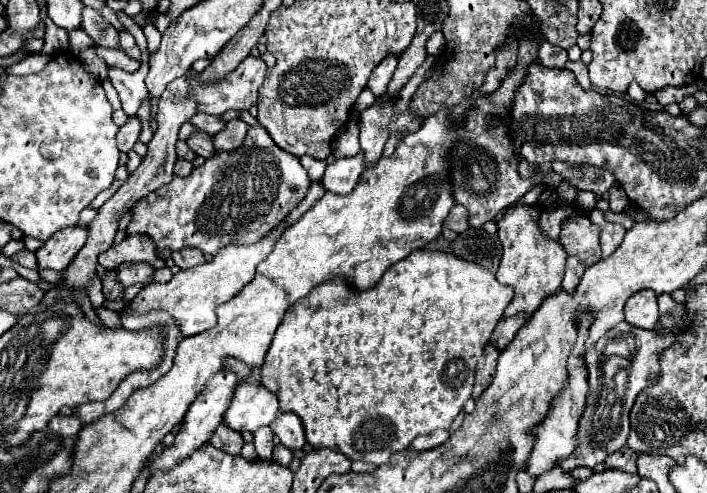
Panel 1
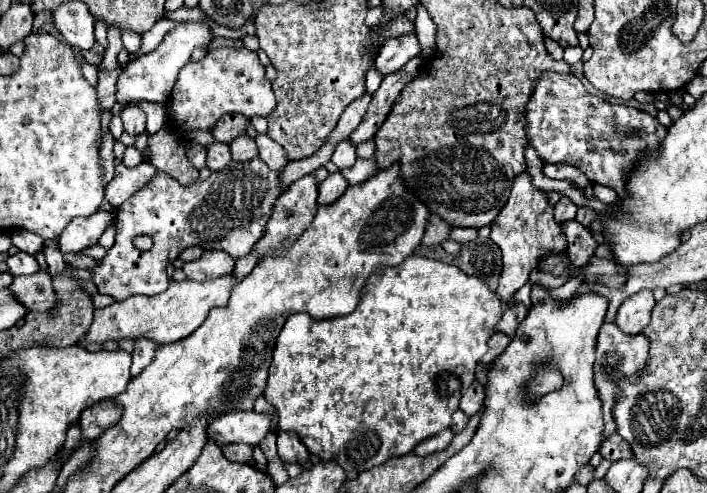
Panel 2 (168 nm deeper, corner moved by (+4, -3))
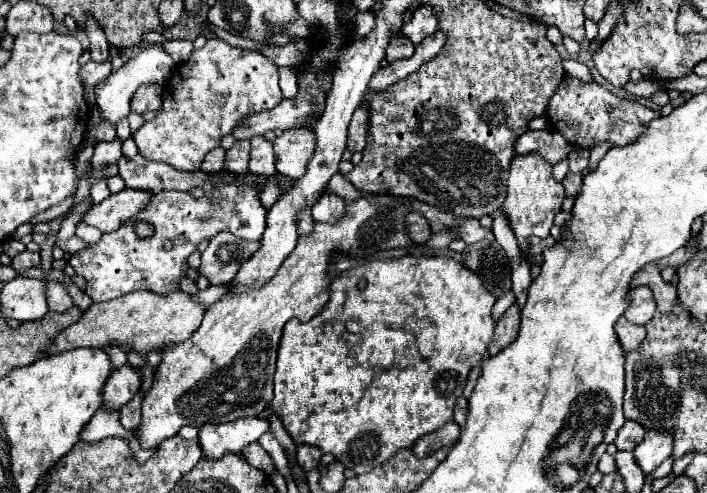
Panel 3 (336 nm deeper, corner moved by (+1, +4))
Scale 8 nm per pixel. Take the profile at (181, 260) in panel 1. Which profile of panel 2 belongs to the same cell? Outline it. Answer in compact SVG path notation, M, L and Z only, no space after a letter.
M217 249L203 251L201 259L185 263L183 267L187 279L193 279L193 281L217 279L217 277L233 273L233 269L235 269L235 259L227 255L225 251L217 251Z

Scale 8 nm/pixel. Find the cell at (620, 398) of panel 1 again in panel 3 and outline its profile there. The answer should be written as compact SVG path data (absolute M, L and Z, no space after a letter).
M624 316L616 322L616 336L618 336L618 340L620 340L620 344L622 344L622 350L624 352L632 352L632 350L636 350L640 344L642 344L642 340L646 338L646 330L644 330L644 326L634 326L634 324L630 324Z

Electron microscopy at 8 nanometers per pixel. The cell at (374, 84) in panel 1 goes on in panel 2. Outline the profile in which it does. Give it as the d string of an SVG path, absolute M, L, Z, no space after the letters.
M399 35L395 39L387 39L377 57L375 65L383 75L389 75L393 71L399 71L409 59L417 57L421 53L421 45L417 41L417 35Z

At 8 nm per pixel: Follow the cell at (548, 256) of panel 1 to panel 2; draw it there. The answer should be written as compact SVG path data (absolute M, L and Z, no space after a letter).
M519 173L519 177L515 177L511 195L509 195L505 207L501 209L497 219L491 223L489 239L503 253L503 273L501 273L499 289L497 289L503 303L509 303L511 297L515 295L515 291L529 281L529 273L539 265L539 259L545 253L563 251L567 245L561 225L555 223L553 205L549 205L545 191L537 189L531 183L531 177L527 173Z

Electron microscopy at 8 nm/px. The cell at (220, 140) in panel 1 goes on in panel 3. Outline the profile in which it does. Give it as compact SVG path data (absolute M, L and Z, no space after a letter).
M264 136L250 138L252 150L250 150L250 172L260 176L272 176L276 172L274 168L274 152L272 144Z

